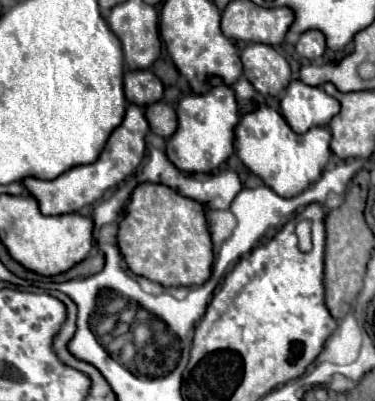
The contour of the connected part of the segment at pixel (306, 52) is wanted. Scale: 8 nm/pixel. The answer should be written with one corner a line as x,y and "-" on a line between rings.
317,29
305,31
299,37
295,49
305,59
317,59
317,57
321,57
325,53
325,35
321,31
317,31

